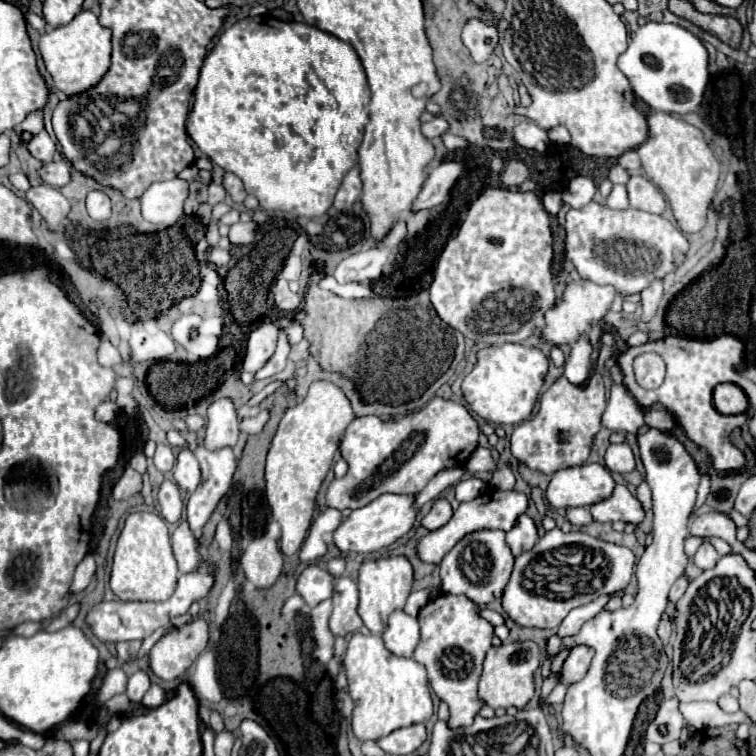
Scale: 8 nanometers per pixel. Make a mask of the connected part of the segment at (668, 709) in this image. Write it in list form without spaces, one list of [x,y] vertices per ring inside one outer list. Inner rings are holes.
[[[669,698],[659,706],[655,720],[649,724],[645,732],[645,738],[655,744],[667,744],[667,742],[679,740],[683,724],[685,724],[685,718],[679,712],[679,700]]]

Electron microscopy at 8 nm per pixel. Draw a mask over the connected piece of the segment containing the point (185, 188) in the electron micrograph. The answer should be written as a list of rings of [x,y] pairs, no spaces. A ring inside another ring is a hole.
[[[181,178],[151,184],[141,196],[141,210],[147,222],[159,228],[173,226],[183,216],[183,204],[189,194],[189,182]]]

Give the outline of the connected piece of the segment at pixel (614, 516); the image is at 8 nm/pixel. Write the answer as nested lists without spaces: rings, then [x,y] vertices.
[[[617,484],[609,498],[589,506],[589,512],[595,522],[623,520],[627,524],[639,524],[645,518],[641,502],[637,498],[633,498],[631,492],[623,484]]]

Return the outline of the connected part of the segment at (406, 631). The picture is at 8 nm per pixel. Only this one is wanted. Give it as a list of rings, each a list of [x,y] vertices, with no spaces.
[[[403,610],[391,614],[387,632],[383,634],[383,642],[389,652],[393,652],[395,656],[411,658],[419,644],[419,638],[421,638],[421,632],[419,632],[417,618],[405,614]]]

